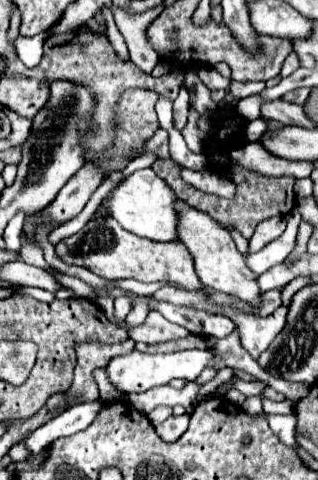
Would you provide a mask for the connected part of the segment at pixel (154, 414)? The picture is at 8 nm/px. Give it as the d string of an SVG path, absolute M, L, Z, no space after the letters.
M159 406L151 411L147 417L153 426L157 426L164 422L172 415L172 408L168 406Z

